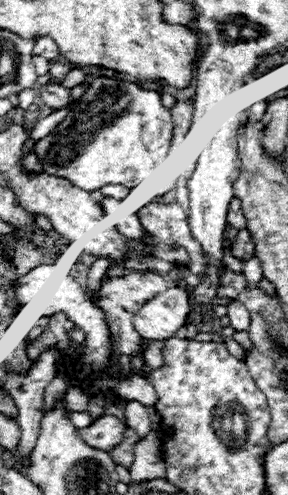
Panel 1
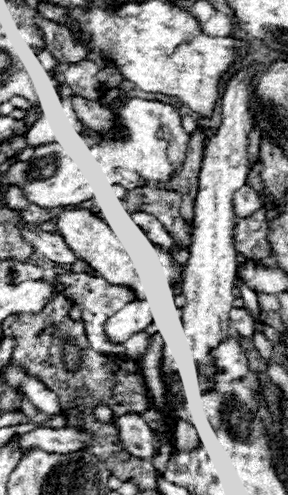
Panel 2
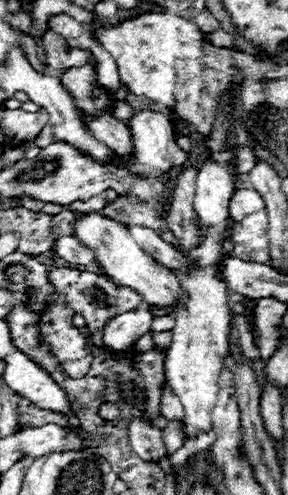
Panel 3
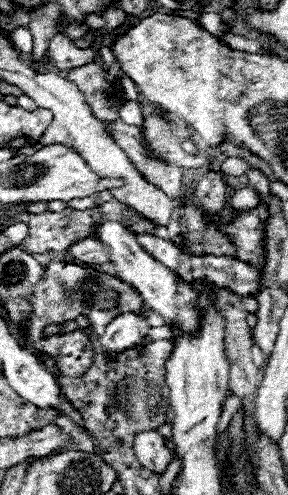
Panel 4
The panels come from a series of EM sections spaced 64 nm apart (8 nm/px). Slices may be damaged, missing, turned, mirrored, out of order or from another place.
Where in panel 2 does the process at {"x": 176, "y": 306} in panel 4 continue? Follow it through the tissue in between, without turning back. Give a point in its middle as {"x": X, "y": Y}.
{"x": 93, "y": 239}

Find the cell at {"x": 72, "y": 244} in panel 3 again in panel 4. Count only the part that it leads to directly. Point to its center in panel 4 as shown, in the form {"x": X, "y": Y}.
{"x": 91, "y": 252}

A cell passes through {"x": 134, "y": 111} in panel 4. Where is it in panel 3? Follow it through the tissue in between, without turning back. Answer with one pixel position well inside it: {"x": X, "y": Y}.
{"x": 122, "y": 111}

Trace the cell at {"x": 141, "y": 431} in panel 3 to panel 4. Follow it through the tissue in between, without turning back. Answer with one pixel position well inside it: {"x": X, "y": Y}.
{"x": 149, "y": 446}

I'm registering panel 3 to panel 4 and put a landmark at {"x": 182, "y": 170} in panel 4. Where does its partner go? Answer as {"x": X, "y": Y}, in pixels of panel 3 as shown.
{"x": 182, "y": 171}

